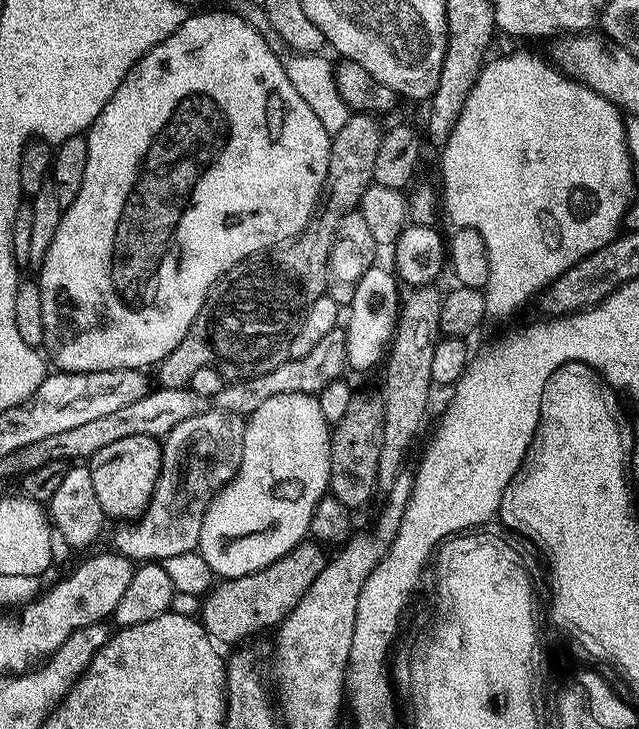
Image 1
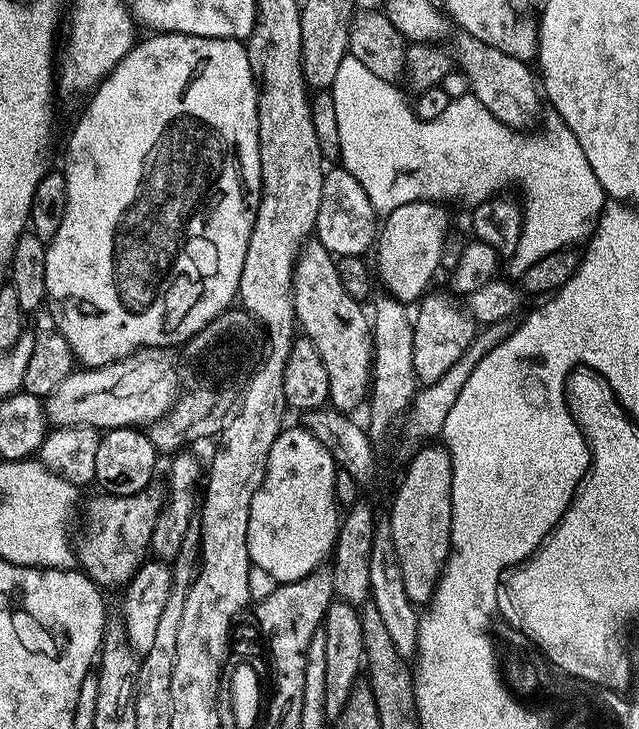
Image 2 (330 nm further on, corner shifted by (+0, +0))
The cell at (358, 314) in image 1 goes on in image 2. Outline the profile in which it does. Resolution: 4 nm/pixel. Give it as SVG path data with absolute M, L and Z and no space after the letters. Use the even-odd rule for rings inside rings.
M410 202L387 213L379 225L378 239L374 245L374 268L379 283L381 280L388 291L385 293L405 306L411 305L411 300L419 301L425 295L423 292L427 290L432 275L440 268L444 237L450 228L448 216L443 210L436 202Z

